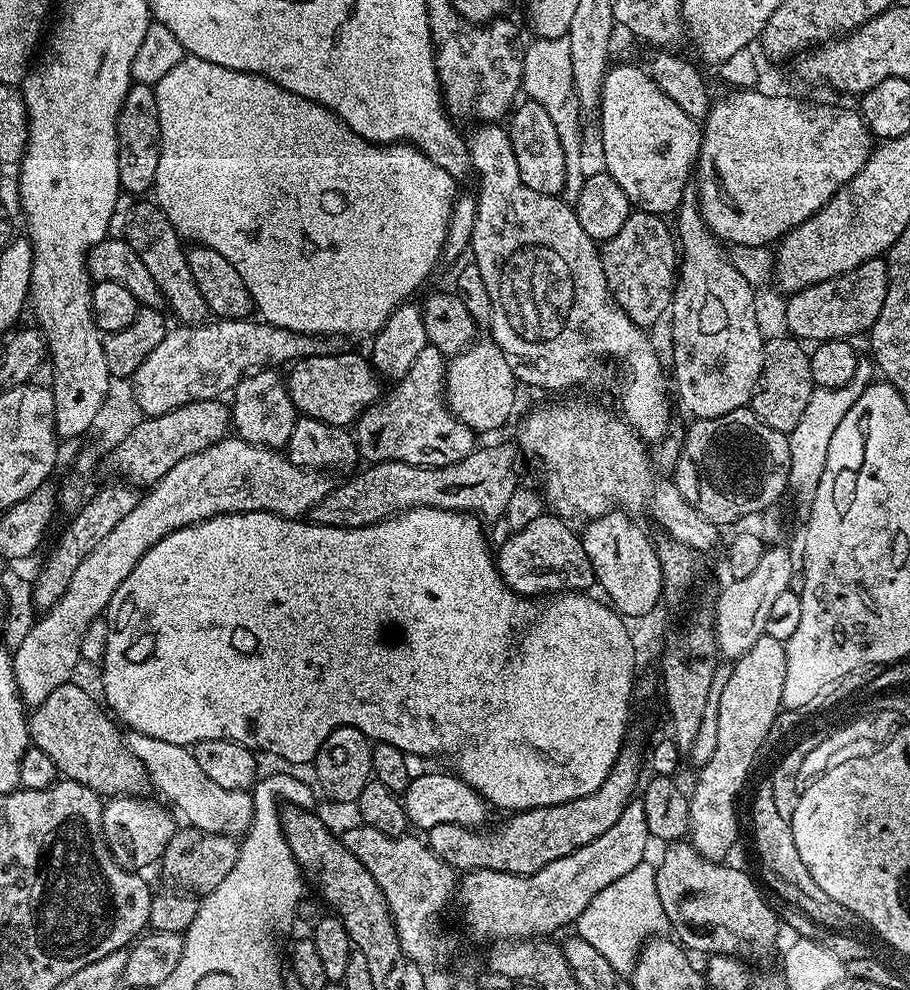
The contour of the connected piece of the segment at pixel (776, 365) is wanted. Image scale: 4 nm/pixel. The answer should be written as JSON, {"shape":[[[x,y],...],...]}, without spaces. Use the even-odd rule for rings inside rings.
{"shape":[[[769,335],[765,339],[760,380],[756,383],[750,407],[755,416],[766,422],[766,426],[787,434],[798,426],[798,418],[802,418],[806,402],[810,402],[814,395],[814,385],[810,374],[809,349],[791,335],[783,335]]]}

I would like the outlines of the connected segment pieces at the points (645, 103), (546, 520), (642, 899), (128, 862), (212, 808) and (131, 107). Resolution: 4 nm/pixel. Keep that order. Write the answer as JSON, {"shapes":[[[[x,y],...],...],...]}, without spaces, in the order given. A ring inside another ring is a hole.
{"shapes":[[[[613,63],[608,68],[601,84],[598,116],[600,148],[604,151],[603,167],[614,178],[614,182],[618,182],[622,190],[626,190],[629,204],[641,212],[675,213],[684,201],[690,177],[700,159],[701,125],[692,120],[690,114],[686,114],[686,110],[678,110],[678,102],[666,98],[664,91],[652,81],[647,71],[636,64]]],[[[541,514],[522,526],[522,530],[511,533],[508,541],[495,553],[494,564],[500,569],[500,578],[510,592],[524,598],[531,594],[540,598],[545,594],[562,592],[587,593],[588,587],[596,584],[594,566],[584,549],[583,539],[575,532],[569,521],[555,514]]],[[[645,862],[634,866],[630,874],[622,874],[618,882],[610,882],[606,890],[602,890],[582,910],[574,925],[575,935],[581,936],[614,970],[622,974],[631,973],[640,957],[640,949],[649,940],[659,937],[660,931],[668,928],[668,919],[662,910],[662,898],[658,898],[658,882],[656,881],[656,864]]],[[[139,795],[114,796],[104,805],[102,830],[108,849],[121,868],[145,870],[163,857],[170,838],[178,831],[178,824],[172,821],[173,813],[167,807],[159,808]]],[[[134,731],[127,733],[126,743],[134,758],[142,762],[151,787],[156,787],[169,800],[167,803],[196,827],[197,833],[214,832],[233,838],[243,837],[247,833],[252,824],[251,791],[225,790],[224,787],[217,786],[199,768],[198,762],[194,762],[191,751],[183,744],[162,742],[162,738],[150,738]]],[[[133,83],[124,93],[124,101],[116,113],[116,178],[119,187],[127,195],[140,198],[143,192],[153,191],[158,174],[158,154],[160,153],[160,123],[158,122],[158,102],[156,90],[151,84]]]]}

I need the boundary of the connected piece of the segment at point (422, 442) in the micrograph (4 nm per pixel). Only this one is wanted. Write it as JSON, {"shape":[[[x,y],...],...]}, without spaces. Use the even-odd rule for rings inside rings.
{"shape":[[[428,343],[408,373],[391,385],[392,393],[381,395],[375,404],[360,413],[354,425],[357,453],[374,464],[406,462],[415,468],[441,468],[462,462],[462,458],[475,452],[477,433],[460,423],[448,408],[444,394],[447,372],[446,357]]]}

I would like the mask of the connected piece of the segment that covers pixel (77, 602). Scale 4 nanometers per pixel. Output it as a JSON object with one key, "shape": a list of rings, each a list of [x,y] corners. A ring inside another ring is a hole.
{"shape":[[[225,438],[214,446],[202,450],[198,454],[190,454],[166,470],[166,474],[157,484],[151,485],[148,492],[137,499],[134,510],[94,546],[86,558],[74,570],[74,578],[70,578],[70,586],[66,586],[66,594],[52,607],[47,609],[37,619],[30,634],[22,641],[22,646],[14,651],[12,665],[14,666],[14,678],[20,691],[20,699],[29,709],[37,708],[58,686],[69,683],[76,672],[76,667],[81,667],[80,651],[82,650],[82,634],[86,634],[86,626],[90,626],[92,620],[101,619],[105,615],[110,598],[126,582],[126,578],[132,574],[134,566],[151,550],[164,536],[172,535],[179,528],[190,528],[203,520],[215,520],[227,512],[272,512],[278,518],[304,518],[312,511],[312,507],[334,487],[331,475],[320,470],[309,470],[294,466],[283,451],[274,448],[263,448],[261,444],[251,444],[239,438]]]}

